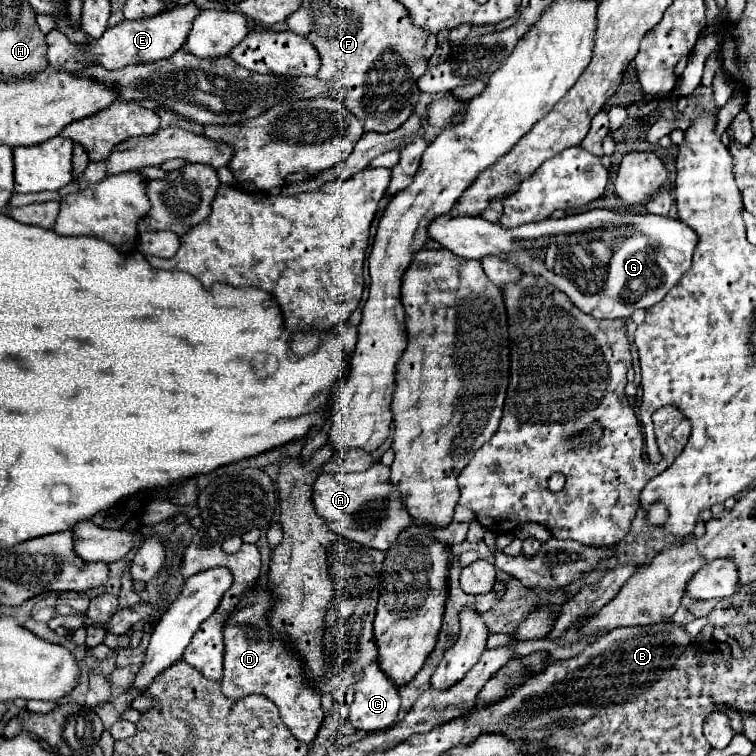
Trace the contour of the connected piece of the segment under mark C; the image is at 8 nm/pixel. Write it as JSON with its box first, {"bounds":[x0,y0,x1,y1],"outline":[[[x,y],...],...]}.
{"bounds":[348,662,400,732],"outline":[[[374,662],[354,684],[354,702],[350,706],[348,722],[360,732],[386,730],[396,722],[400,710],[398,688]]]}

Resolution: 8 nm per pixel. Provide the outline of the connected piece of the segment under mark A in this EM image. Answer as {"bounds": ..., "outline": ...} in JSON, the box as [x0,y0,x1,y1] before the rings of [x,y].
{"bounds":[312,462,410,550],"outline":[[[374,462],[372,468],[358,474],[320,474],[312,486],[312,504],[332,532],[376,550],[388,550],[410,524],[404,502],[390,482],[390,468],[380,462]]]}

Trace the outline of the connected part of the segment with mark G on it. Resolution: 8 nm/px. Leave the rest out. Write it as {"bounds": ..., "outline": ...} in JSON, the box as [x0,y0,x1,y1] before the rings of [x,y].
{"bounds":[428,208,696,318],"outline":[[[606,208],[520,228],[500,228],[480,216],[442,214],[430,222],[428,236],[462,258],[482,260],[490,254],[516,264],[522,272],[536,272],[594,318],[628,318],[632,308],[650,308],[660,302],[688,272],[696,248],[696,232],[680,220],[656,214],[620,214]]]}

